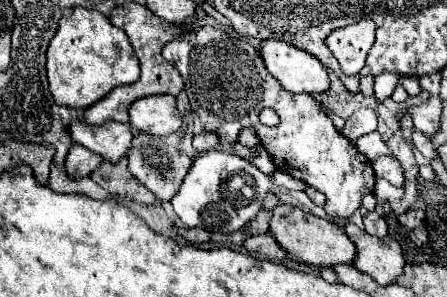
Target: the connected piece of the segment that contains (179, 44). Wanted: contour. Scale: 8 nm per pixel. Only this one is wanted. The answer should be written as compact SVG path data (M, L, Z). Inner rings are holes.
M203 25L169 41L163 47L163 57L181 73L191 109L207 131L213 131L223 145L235 145L243 129L255 129L275 169L325 193L327 215L347 219L361 207L363 195L373 193L375 171L371 161L333 127L325 105L317 97L309 93L295 95L283 89L281 83L267 73L259 51L249 41ZM265 107L279 113L279 127L267 127L259 121L259 113Z

